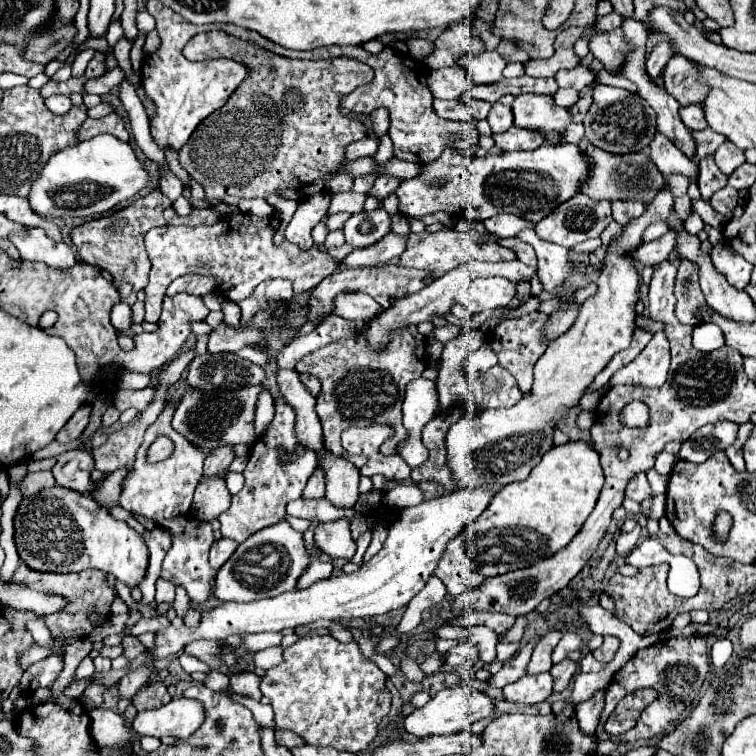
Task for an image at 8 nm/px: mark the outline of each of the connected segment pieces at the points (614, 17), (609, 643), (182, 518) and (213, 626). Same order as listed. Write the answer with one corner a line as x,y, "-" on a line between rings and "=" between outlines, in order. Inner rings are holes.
611,13
611,15
607,15
607,17
601,17
597,20
595,29
586,31
583,33
581,38
587,37
600,30
611,31
612,29
615,29
615,27
619,27
619,25
621,25
621,21
623,21
623,17
621,17
621,15
617,15
617,13
=
605,636
602,645
597,649
597,651
593,651
593,655
595,655
595,659
597,661
601,661
601,663
607,663
607,661
611,661
614,658
618,648
620,645
620,641
615,636
=
167,405
159,419
145,431
145,439
137,451
137,459
129,471
129,475
123,481
123,493
121,493
121,507
127,511
135,511
143,517
149,517
157,523
157,527
163,527
173,537
173,545
167,551
161,567
161,579
171,581
175,587
181,585
193,605
203,605
211,599
211,587
215,583
215,569
209,567
209,549
213,545
213,529
207,521
197,521
191,503
193,503
193,491
199,483
199,477
203,475
203,461
205,451
199,451
195,443
187,443
183,435
179,435
171,427
171,415
175,413
175,405
-
167,435
175,443
175,451
169,459
157,465
145,463
145,451
147,445
159,437
=
491,481
491,487
483,491
453,491
441,495
439,499
423,501
421,505
403,509
397,521
391,523
387,541
383,549
355,573
343,573
339,577
329,577
325,581
313,583
303,591
287,591
283,595
249,601
249,603
223,603
211,611
205,611
199,627
171,627
157,631
157,643
153,649
153,659
169,657
189,645
193,639
227,639
231,635
247,635
261,631
281,631
287,627
297,627
303,623
313,623
320,619
337,621
339,619
354,623
354,628
362,629
365,619
383,615
391,609
407,605
429,581
435,567
439,565
447,543
455,539
469,521
475,521
489,505
491,497
501,489
501,483

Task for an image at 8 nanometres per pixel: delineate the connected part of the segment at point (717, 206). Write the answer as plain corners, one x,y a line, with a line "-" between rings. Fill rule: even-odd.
723,187
711,195
709,203
717,213
721,213
729,219
737,205
737,199
739,199
739,191
735,191
733,187

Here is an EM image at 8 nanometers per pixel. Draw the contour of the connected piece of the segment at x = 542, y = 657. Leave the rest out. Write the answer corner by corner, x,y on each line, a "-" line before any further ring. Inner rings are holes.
549,631
547,635
543,635
543,639
537,643
537,647
533,651
533,657
529,661
529,667
527,667
529,675
537,675
537,673
549,671
553,667
551,655
553,655
553,649
559,643
561,637
563,637
561,631

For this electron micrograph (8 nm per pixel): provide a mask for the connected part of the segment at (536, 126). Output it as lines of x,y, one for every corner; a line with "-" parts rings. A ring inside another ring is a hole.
537,93
517,95
511,109
515,115
515,125
543,133
545,145
561,145
563,131
573,121
571,109
555,105
551,95
549,97

